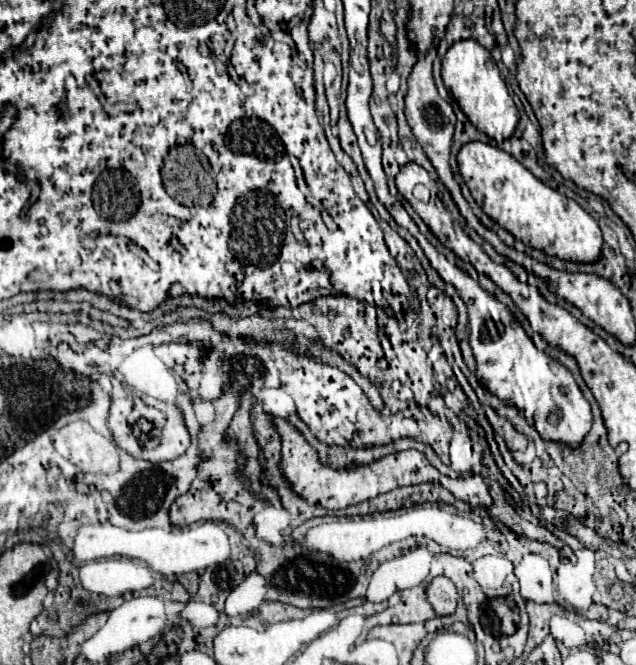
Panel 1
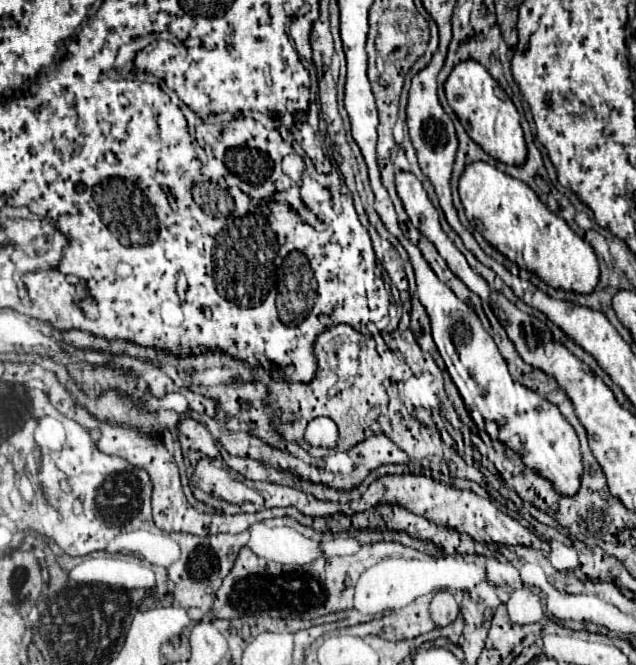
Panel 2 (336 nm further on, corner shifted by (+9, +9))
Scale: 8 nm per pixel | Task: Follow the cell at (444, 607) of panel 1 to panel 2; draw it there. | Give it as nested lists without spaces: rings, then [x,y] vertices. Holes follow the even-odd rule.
[[[447,590],[437,592],[433,602],[431,602],[431,618],[433,618],[433,622],[437,626],[449,626],[449,624],[455,622],[457,614],[459,614],[459,606],[457,606],[453,594],[447,592]]]

